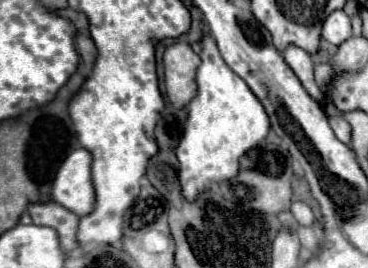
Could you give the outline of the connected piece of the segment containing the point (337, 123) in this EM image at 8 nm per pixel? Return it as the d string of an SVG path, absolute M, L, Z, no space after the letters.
M331 117L331 119L329 119L329 125L331 125L333 133L339 137L339 141L349 143L349 133L351 133L351 127L349 127L349 123L347 123L343 117Z

